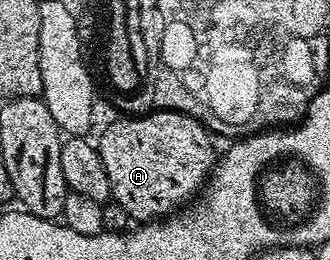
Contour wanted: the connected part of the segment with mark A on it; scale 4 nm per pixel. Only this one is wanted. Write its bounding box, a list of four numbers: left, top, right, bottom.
[98,109,218,223]

